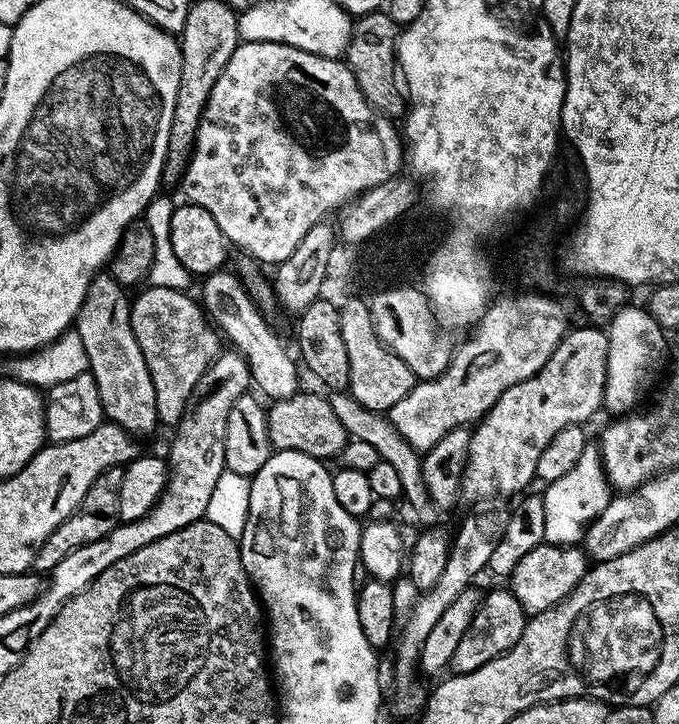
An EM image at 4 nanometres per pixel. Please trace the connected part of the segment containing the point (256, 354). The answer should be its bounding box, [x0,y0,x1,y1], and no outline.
[202,270,301,401]

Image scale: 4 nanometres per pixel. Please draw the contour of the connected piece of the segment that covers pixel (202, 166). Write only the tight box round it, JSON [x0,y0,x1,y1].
[178,40,406,265]

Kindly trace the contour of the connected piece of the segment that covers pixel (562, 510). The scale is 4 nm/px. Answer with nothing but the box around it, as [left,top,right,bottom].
[543,446,610,546]

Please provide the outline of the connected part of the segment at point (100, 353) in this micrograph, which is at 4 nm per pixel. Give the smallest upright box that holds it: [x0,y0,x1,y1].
[74,270,160,438]

